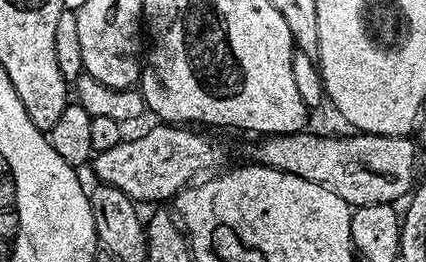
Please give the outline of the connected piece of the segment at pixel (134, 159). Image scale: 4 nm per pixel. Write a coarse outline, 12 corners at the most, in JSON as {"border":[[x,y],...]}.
{"border":[[158,126],[92,159],[136,204],[227,166],[201,130]]}

